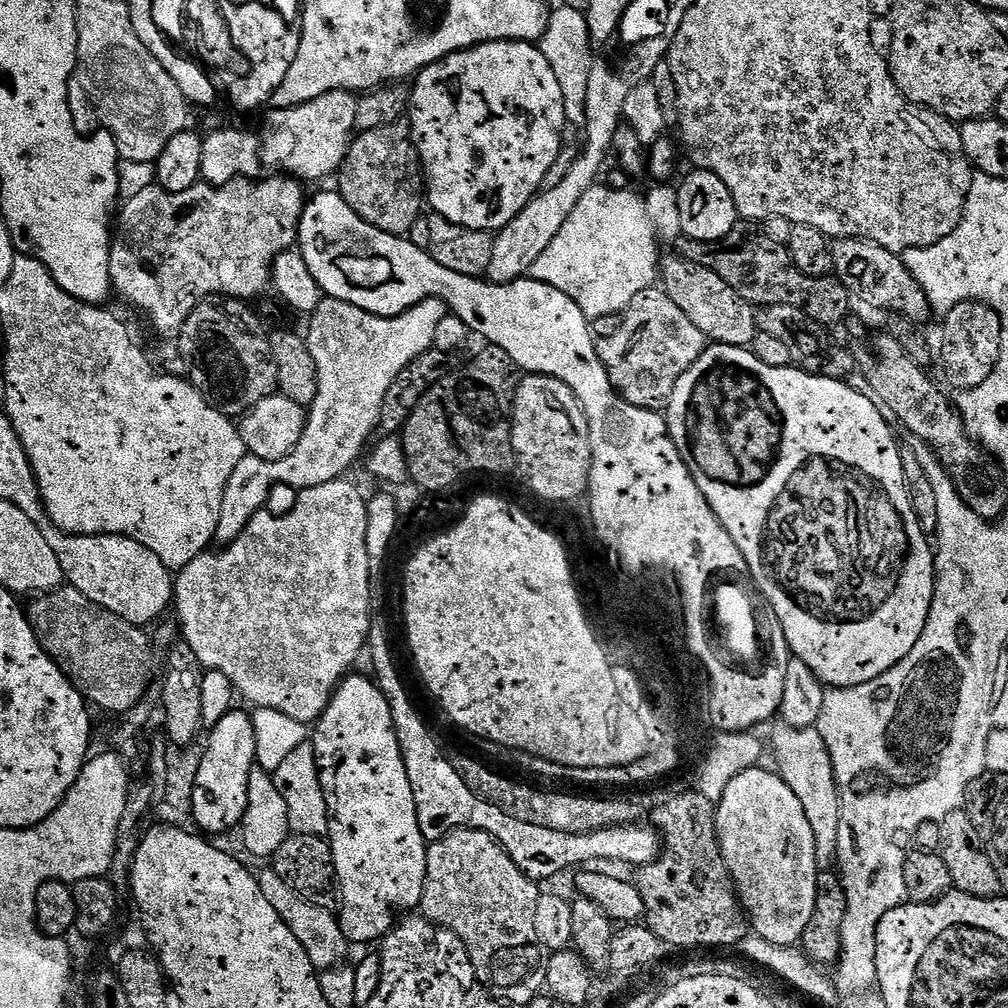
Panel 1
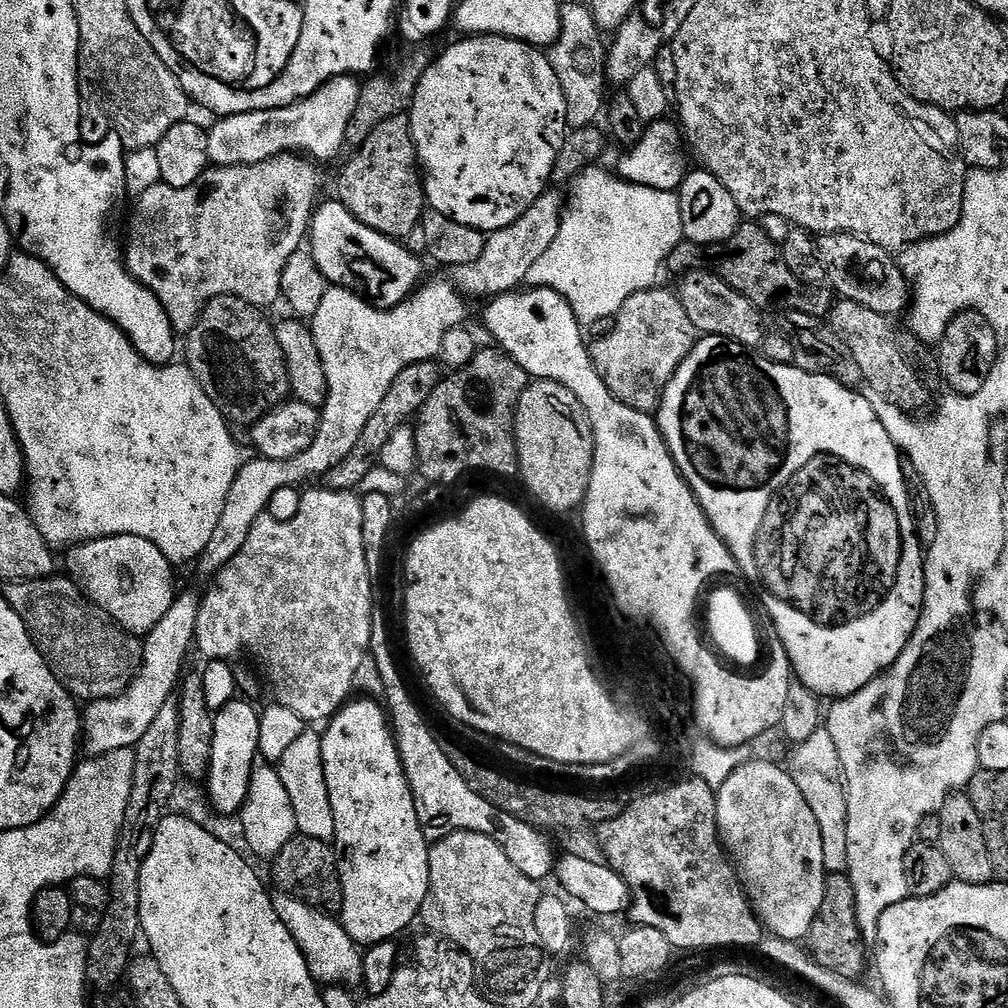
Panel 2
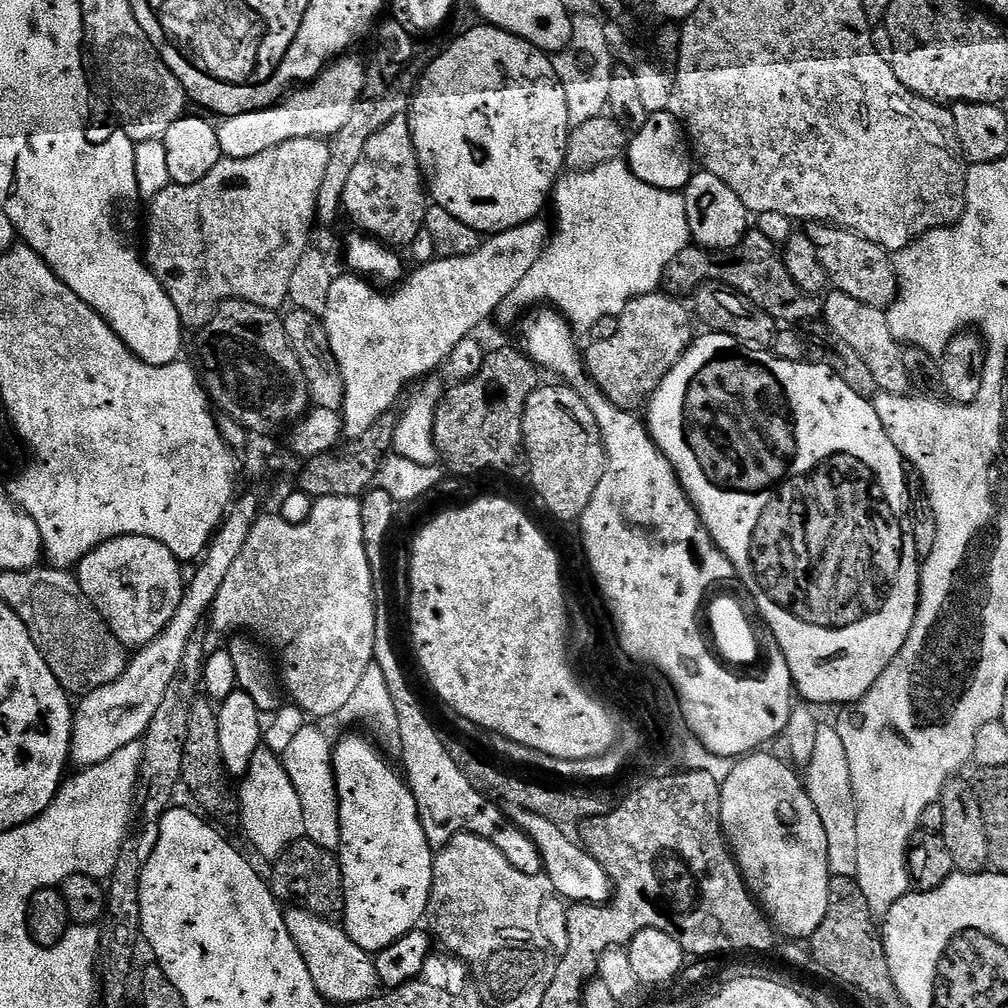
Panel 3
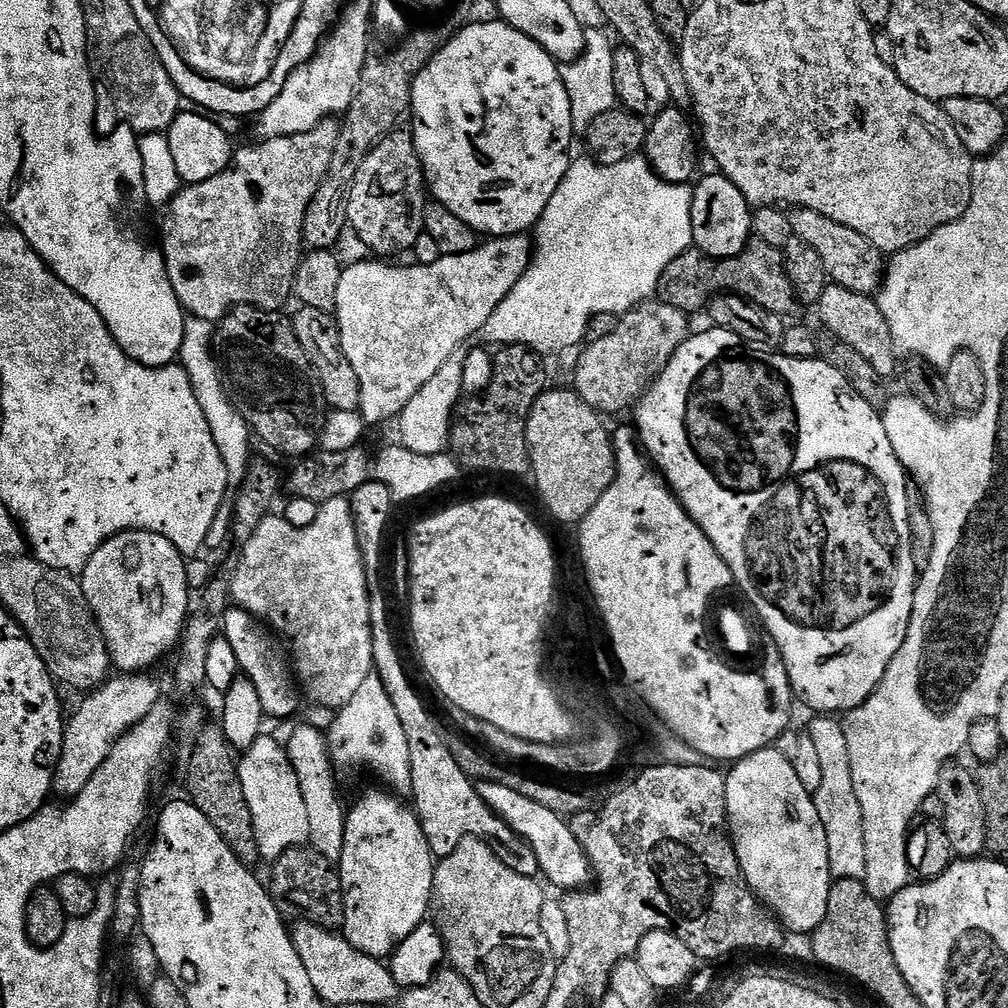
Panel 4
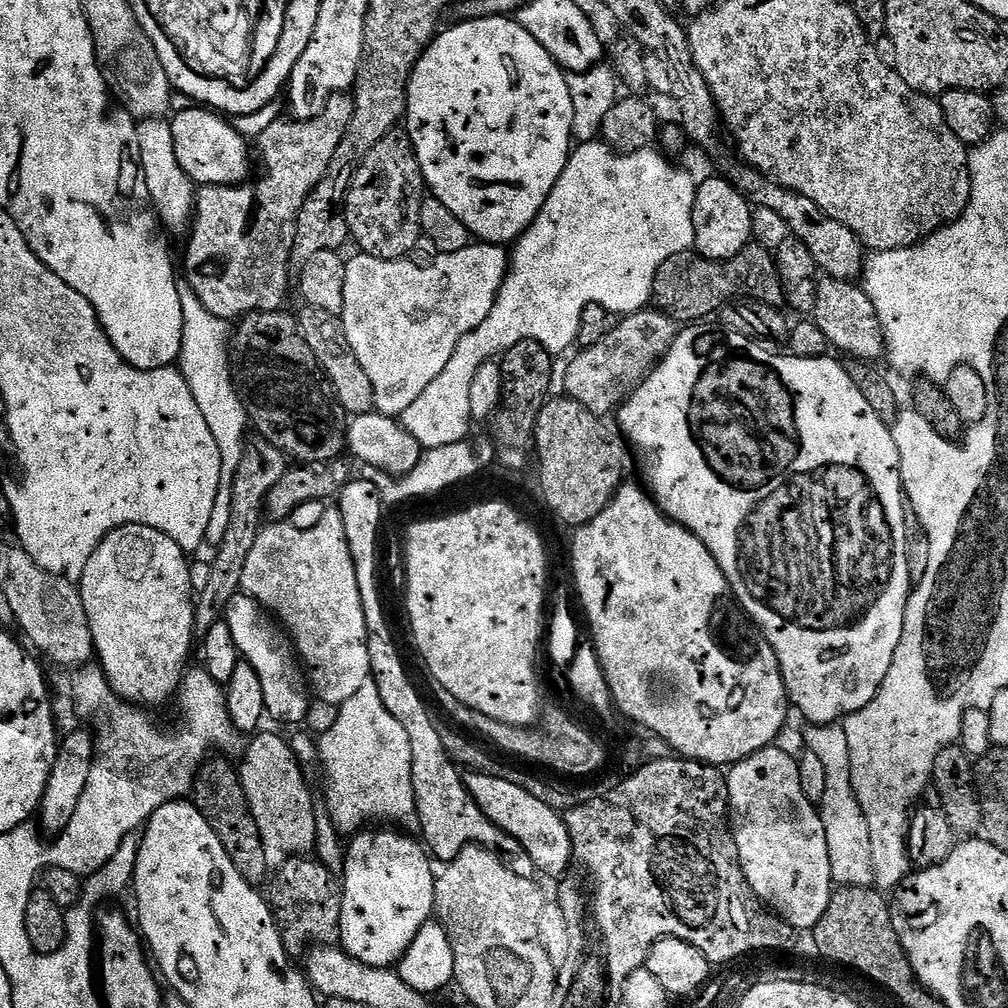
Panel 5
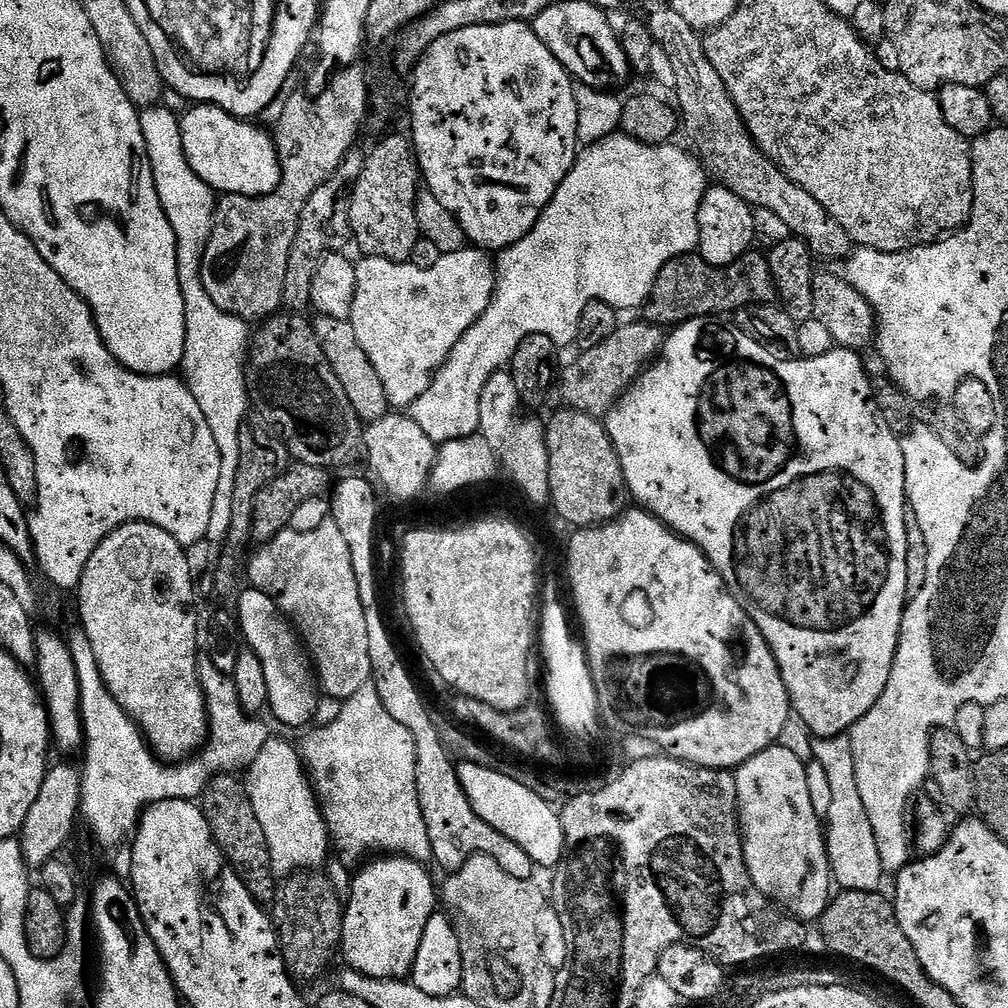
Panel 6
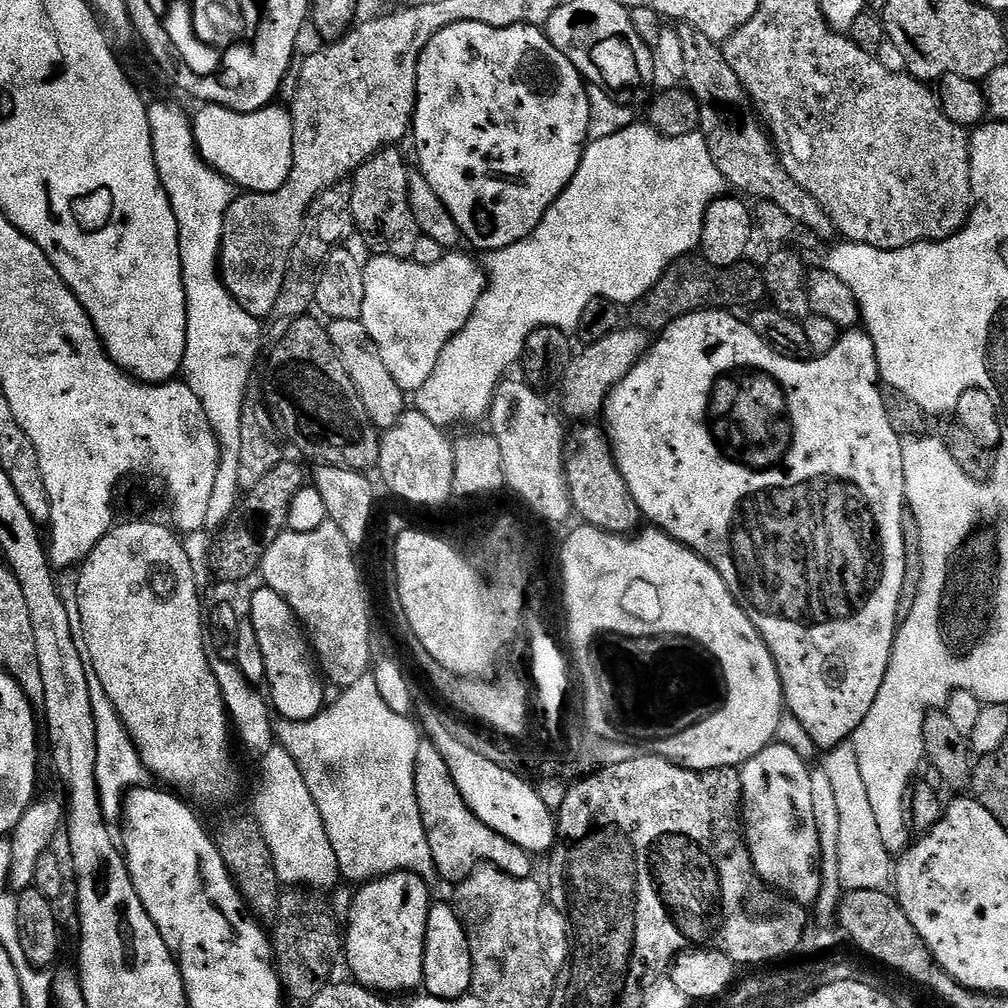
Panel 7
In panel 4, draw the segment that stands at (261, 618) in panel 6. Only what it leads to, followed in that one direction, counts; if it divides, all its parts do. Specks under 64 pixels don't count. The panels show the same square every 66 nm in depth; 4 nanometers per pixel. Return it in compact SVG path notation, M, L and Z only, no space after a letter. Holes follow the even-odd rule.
M235 606L229 607L226 615L224 615L224 627L222 636L230 642L231 649L234 650L234 655L237 658L237 666L242 676L249 679L258 690L259 701L262 702L262 710L265 717L271 718L273 721L292 720L295 717L295 712L300 708L300 696L302 700L302 692L298 687L297 681L294 679L293 669L290 667L289 661L280 653L280 648L277 637L256 617L248 612L243 612L242 609Z

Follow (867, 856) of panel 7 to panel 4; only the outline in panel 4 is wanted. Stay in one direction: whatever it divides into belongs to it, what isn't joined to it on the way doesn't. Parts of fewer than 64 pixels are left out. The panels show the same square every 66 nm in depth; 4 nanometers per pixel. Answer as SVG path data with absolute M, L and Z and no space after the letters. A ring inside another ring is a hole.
M832 714L811 717L806 734L813 740L822 765L822 782L814 794L818 818L826 826L826 850L830 850L830 870L836 880L863 880L866 874L866 834L862 806L854 794L854 774L850 774L850 746L846 746L843 723Z

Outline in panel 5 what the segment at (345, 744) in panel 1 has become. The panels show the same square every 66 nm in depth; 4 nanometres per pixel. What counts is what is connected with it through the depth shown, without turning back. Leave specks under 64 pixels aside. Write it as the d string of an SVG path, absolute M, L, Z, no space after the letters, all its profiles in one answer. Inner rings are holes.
M372 826L367 830L361 830L355 833L355 835L349 839L352 841L349 842L348 840L346 844L345 868L342 875L342 882L344 882L344 897L340 900L340 940L338 940L338 944L344 951L349 952L355 960L362 962L366 966L392 968L393 966L399 965L401 958L406 954L406 950L410 950L410 942L414 942L418 930L422 930L422 926L433 919L434 916L437 873L434 871L434 868L432 872L433 861L426 851L425 845L421 843L419 839L417 839L417 841L411 840L408 836L411 835L405 834L403 831L397 830L392 826Z

